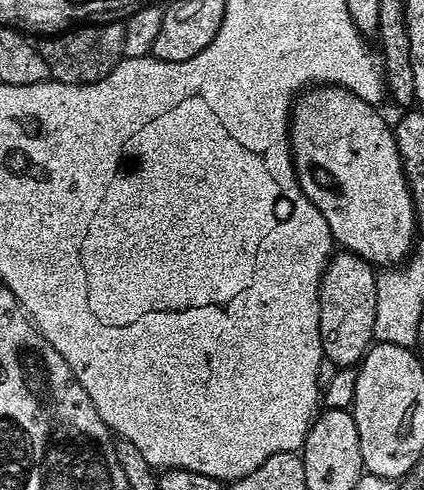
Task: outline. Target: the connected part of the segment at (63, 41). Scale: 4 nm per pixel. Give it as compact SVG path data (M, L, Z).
M110 21L102 24L85 24L87 26L74 27L59 35L50 35L40 39L37 47L43 60L47 63L50 79L59 83L75 84L76 86L93 83L103 79L117 66L124 57L123 32L125 26L122 21Z

